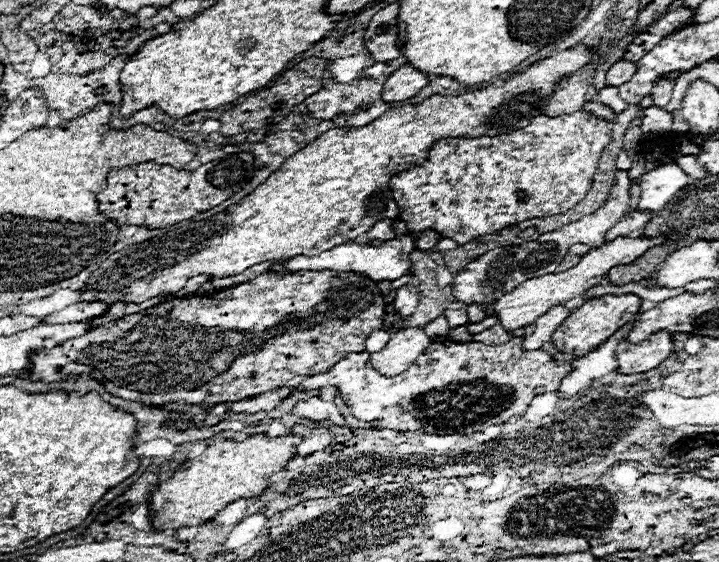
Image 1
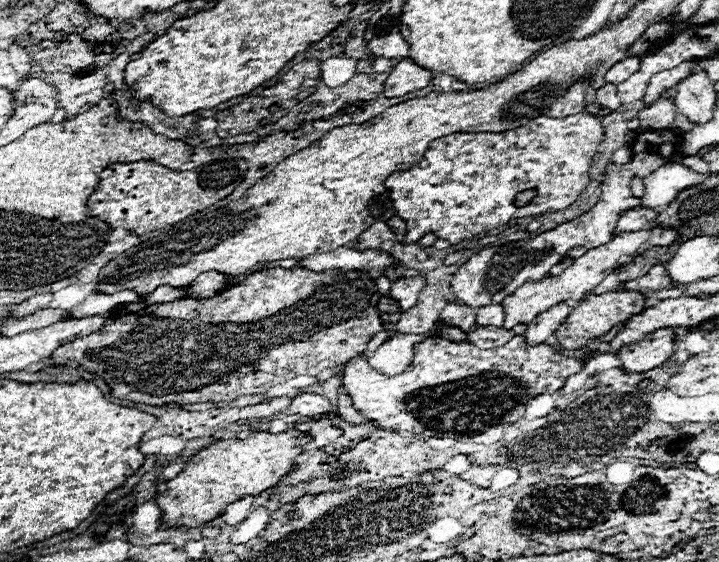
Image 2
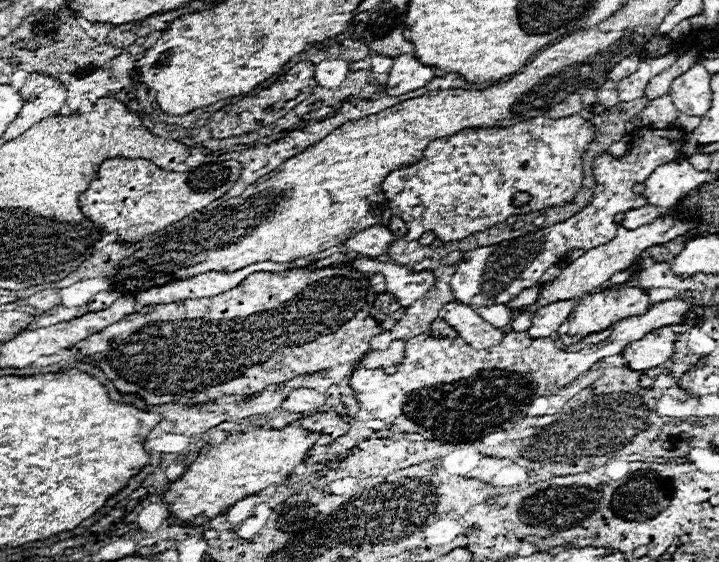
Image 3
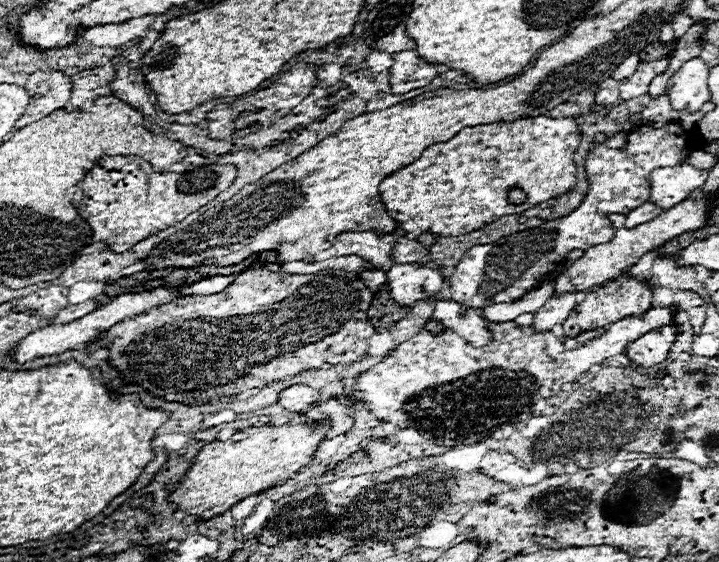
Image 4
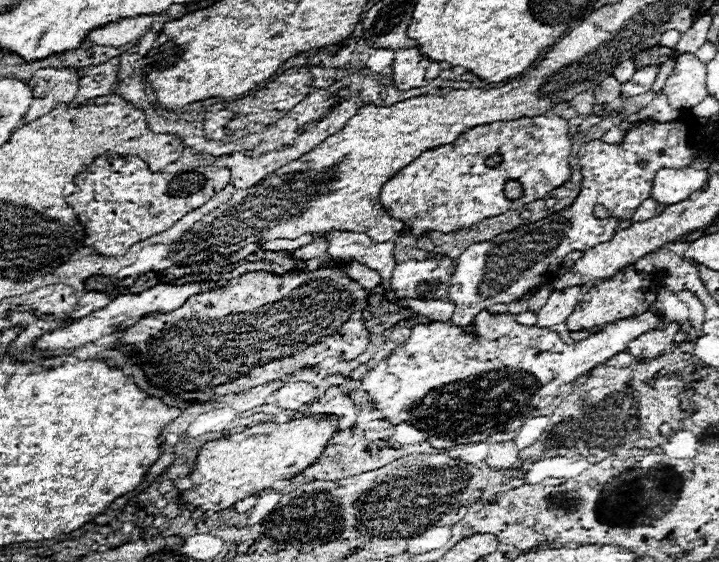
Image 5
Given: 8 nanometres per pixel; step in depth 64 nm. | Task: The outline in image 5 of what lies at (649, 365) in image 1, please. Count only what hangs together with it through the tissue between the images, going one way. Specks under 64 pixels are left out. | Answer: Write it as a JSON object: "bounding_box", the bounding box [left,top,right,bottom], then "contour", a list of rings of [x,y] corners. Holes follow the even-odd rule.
{"bounding_box":[628,322,680,362],"contour":[[[670,322],[666,328],[656,328],[646,332],[644,336],[638,336],[636,340],[632,340],[628,344],[628,352],[640,360],[640,362],[650,362],[656,360],[658,356],[662,356],[668,346],[674,342],[674,336],[678,334],[680,324],[678,322]]]}

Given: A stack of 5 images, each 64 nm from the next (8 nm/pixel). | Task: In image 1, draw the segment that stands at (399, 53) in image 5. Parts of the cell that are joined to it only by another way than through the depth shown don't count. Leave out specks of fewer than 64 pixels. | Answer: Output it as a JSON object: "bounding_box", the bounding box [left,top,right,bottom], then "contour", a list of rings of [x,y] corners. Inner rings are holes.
{"bounding_box":[382,66,428,102],"contour":[[[402,66],[390,74],[384,84],[382,100],[384,102],[402,102],[416,96],[424,86],[428,86],[428,76],[412,66]]]}

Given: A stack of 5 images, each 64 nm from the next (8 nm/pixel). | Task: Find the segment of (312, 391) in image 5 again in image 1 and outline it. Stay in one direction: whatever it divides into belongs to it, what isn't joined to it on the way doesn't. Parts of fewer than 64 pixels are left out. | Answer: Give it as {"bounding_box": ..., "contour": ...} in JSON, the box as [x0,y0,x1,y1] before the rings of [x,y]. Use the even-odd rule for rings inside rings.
{"bounding_box":[292,396,346,426],"contour":[[[312,396],[308,400],[300,400],[294,406],[292,414],[306,418],[306,420],[312,420],[312,422],[330,422],[336,426],[346,426],[346,420],[342,418],[338,406],[334,402],[326,402],[318,396]]]}

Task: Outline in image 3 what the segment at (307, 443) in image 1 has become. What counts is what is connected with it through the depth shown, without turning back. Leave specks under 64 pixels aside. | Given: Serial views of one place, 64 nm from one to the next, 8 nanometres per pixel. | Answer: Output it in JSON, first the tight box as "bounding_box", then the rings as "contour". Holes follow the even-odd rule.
{"bounding_box":[294,412,350,446],"contour":[[[316,412],[316,414],[310,414],[310,416],[294,422],[294,424],[300,424],[310,432],[320,432],[320,440],[316,440],[316,446],[330,444],[332,440],[344,436],[350,428],[342,420],[342,416],[336,412]]]}

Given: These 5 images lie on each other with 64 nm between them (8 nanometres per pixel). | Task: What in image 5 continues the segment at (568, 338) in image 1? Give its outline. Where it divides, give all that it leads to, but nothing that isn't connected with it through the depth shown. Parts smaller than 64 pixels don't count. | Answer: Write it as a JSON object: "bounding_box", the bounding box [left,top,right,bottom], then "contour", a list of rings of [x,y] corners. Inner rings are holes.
{"bounding_box":[566,266,656,332],"contour":[[[626,266],[622,268],[616,276],[598,282],[596,286],[592,286],[582,302],[574,308],[572,316],[568,316],[566,326],[570,332],[578,332],[578,330],[590,330],[594,326],[602,326],[602,324],[610,324],[622,318],[630,318],[630,316],[640,316],[644,312],[650,310],[650,304],[656,300],[656,292],[654,292],[654,282],[648,276],[640,276],[634,272],[634,266]]]}

